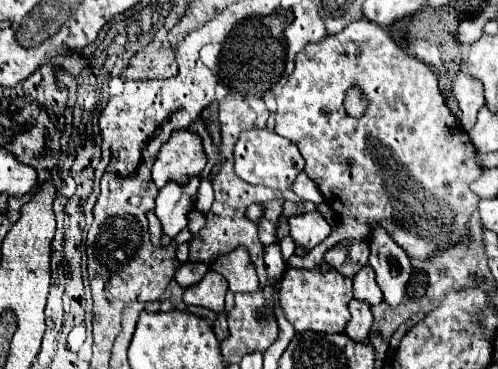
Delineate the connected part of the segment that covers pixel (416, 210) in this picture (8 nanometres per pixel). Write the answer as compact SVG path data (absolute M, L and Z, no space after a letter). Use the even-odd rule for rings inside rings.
M357 20L357 22L351 22L349 26L345 26L345 30L341 30L339 34L335 36L327 36L325 40L321 42L313 42L313 44L307 44L295 58L295 70L293 74L289 76L287 84L283 86L281 94L277 96L277 120L275 120L275 132L279 136L285 136L289 138L297 148L299 152L303 154L305 158L305 174L319 186L321 194L325 196L327 204L337 212L337 226L333 228L333 232L319 244L315 246L313 250L309 250L303 258L301 256L291 256L289 258L289 266L297 266L297 268L315 268L323 262L323 254L333 246L337 244L339 240L345 240L345 238L369 238L369 230L373 224L379 224L383 226L389 236L413 258L429 258L435 250L439 248L447 248L449 244L457 242L463 234L465 234L465 226L467 226L467 220L471 216L471 212L477 208L477 202L479 198L469 190L469 184L481 174L481 166L477 162L477 152L475 148L471 146L469 142L469 136L467 132L463 130L463 126L455 120L455 116L449 112L449 108L445 106L445 98L441 96L441 90L437 86L437 78L435 74L423 64L419 62L417 58L411 58L409 54L405 54L391 38L387 38L387 32L381 28L381 26L373 26L373 22L369 20ZM349 88L359 88L361 90L361 98L367 102L367 110L361 118L353 118L347 114L343 102L345 102L345 92Z

